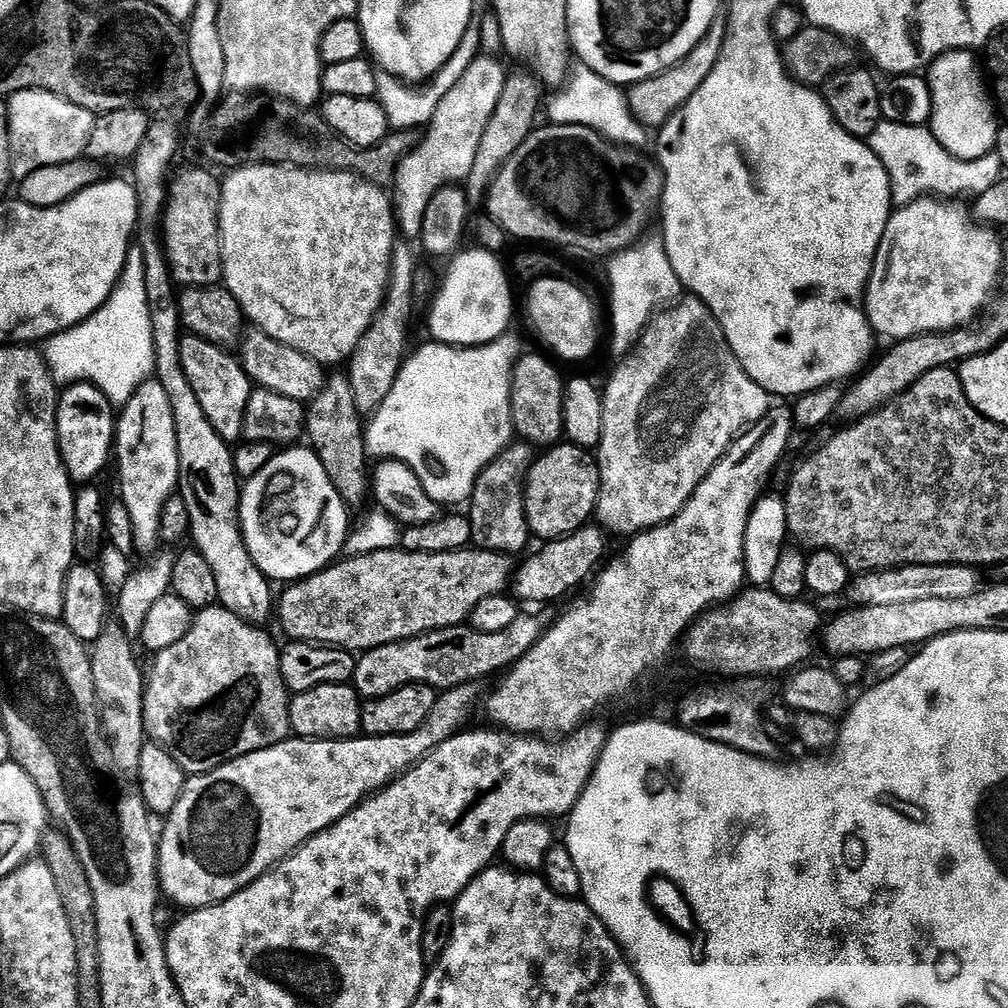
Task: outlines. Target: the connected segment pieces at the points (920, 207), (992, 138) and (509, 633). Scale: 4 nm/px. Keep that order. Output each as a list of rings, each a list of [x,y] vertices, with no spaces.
[[[921,198],[893,211],[886,234],[879,244],[866,295],[862,300],[873,333],[880,335],[881,332],[889,336],[892,342],[927,336],[933,332],[947,334],[971,325],[975,321],[972,319],[976,315],[979,317],[989,307],[990,298],[997,295],[1001,287],[1000,271],[1004,268],[1004,244],[996,233],[999,231],[981,223],[969,209],[968,213],[958,203],[944,198]]]
[[[972,50],[944,52],[933,60],[926,72],[926,81],[932,91],[930,129],[950,154],[964,160],[982,159],[996,147],[998,108],[992,103],[994,96],[989,85],[988,88],[984,85],[985,73],[976,56]]]
[[[544,610],[537,616],[524,616],[518,614],[510,626],[494,633],[479,632],[470,626],[457,626],[454,628],[438,628],[433,632],[423,632],[420,636],[411,636],[408,640],[395,640],[393,644],[378,644],[369,648],[356,661],[356,673],[351,683],[364,700],[376,700],[379,696],[390,694],[407,684],[428,684],[434,689],[443,690],[452,688],[455,684],[466,684],[478,680],[478,676],[486,676],[490,672],[503,673],[516,664],[531,650],[550,627],[550,616]]]

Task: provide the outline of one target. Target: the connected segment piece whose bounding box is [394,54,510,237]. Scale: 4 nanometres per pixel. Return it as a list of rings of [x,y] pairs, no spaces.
[[[477,55],[470,66],[466,66],[466,74],[458,78],[450,94],[446,94],[438,110],[434,110],[434,118],[426,125],[420,145],[409,156],[408,153],[401,155],[400,163],[395,168],[394,211],[399,231],[403,235],[405,232],[408,236],[419,237],[423,233],[426,206],[430,206],[430,198],[446,187],[467,181],[474,158],[478,158],[482,134],[486,134],[492,122],[498,98],[502,98],[502,86],[506,86],[510,75],[509,69],[504,69],[498,57],[484,55]]]

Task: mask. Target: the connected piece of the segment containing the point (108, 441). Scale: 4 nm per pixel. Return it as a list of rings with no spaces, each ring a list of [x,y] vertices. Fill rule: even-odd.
[[[89,384],[65,387],[56,405],[56,429],[63,464],[73,483],[91,483],[111,459],[115,441],[116,412],[106,395]]]

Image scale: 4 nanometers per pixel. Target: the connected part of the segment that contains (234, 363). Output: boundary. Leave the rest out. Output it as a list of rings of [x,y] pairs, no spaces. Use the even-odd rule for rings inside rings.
[[[193,334],[181,335],[180,353],[182,370],[186,370],[186,378],[190,386],[194,386],[194,394],[198,394],[202,414],[210,418],[210,426],[214,426],[216,433],[224,440],[239,441],[244,434],[246,406],[254,391],[253,380],[244,371],[244,365],[235,355],[231,356],[231,351]]]

